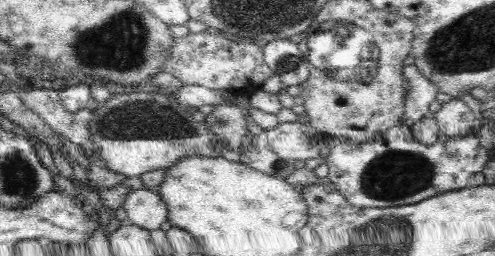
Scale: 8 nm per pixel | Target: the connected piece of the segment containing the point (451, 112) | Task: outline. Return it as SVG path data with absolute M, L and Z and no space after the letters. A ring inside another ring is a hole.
M458 98L442 103L433 118L440 132L449 137L467 136L467 132L475 132L478 125L473 111Z

